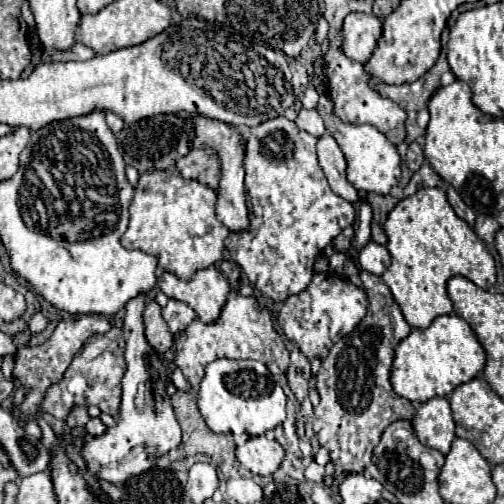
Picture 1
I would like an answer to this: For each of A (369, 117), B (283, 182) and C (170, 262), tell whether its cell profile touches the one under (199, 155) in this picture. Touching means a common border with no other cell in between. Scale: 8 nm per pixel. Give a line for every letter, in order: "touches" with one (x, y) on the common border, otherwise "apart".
A: apart
B: apart
C: touches (194, 179)

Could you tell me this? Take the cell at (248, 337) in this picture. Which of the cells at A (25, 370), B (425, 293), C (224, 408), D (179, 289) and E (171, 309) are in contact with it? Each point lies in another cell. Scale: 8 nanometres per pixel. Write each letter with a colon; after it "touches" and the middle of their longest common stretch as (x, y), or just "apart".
A: apart
B: apart
C: touches (236, 359)
D: touches (219, 311)
E: touches (187, 327)

